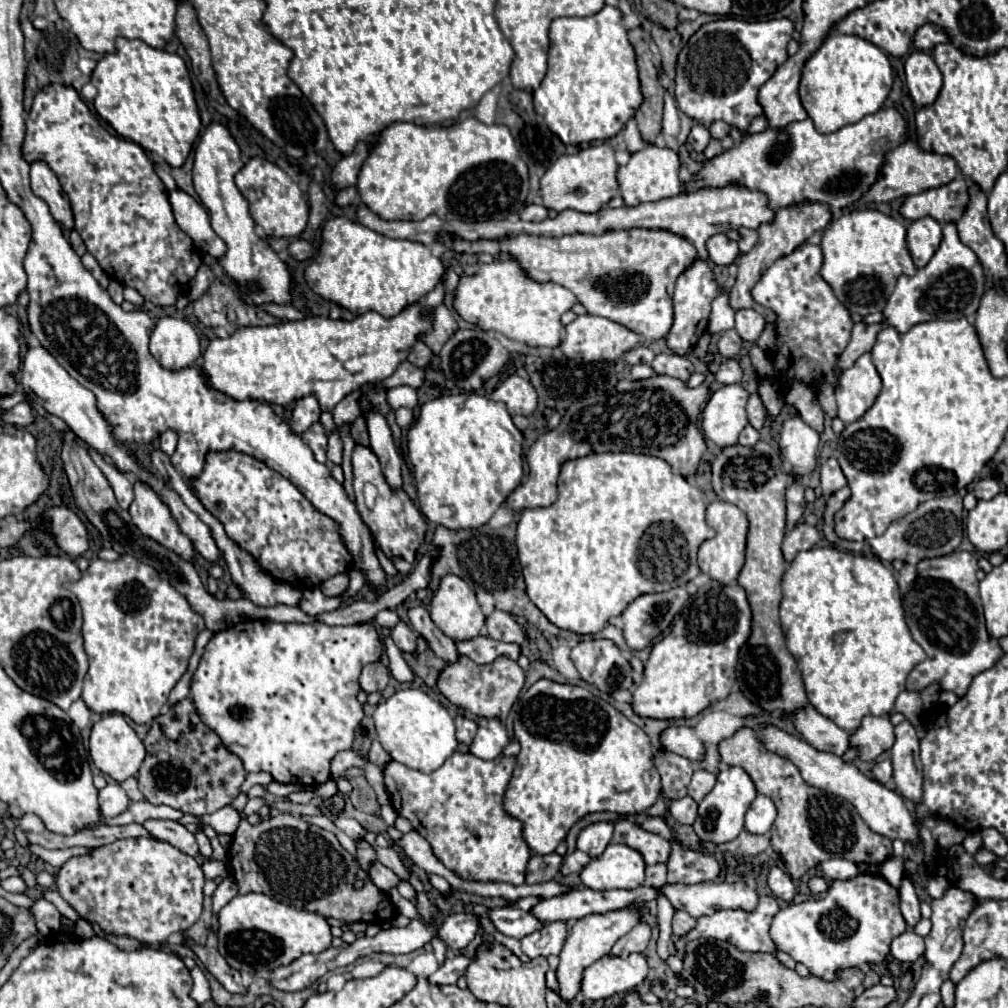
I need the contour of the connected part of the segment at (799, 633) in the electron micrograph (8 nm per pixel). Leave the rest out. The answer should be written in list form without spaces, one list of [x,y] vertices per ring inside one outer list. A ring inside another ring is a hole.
[[[812,548],[798,554],[784,572],[782,594],[782,630],[786,634],[788,650],[796,658],[802,672],[810,704],[846,732],[858,730],[862,718],[868,714],[886,716],[894,708],[898,694],[906,688],[906,676],[910,670],[926,658],[922,646],[910,636],[900,590],[892,570],[888,570],[880,560],[852,556],[852,552]]]

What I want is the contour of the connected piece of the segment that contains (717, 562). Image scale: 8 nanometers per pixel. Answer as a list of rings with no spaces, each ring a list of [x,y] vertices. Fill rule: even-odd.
[[[714,500],[706,508],[706,524],[716,530],[716,536],[712,540],[704,540],[698,550],[698,566],[700,570],[720,582],[720,584],[730,584],[738,578],[742,566],[744,566],[744,552],[746,552],[746,536],[748,536],[748,520],[746,514],[736,508],[734,504]]]

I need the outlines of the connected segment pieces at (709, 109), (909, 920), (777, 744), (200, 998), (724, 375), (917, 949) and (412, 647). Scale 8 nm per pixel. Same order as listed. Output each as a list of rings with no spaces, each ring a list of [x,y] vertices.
[[[726,18],[704,24],[678,56],[674,92],[678,108],[706,126],[714,120],[724,120],[744,132],[752,118],[762,116],[762,106],[756,100],[758,90],[788,60],[792,32],[794,24],[786,18],[768,22]]]
[[[904,878],[900,886],[900,910],[902,910],[906,924],[914,928],[916,922],[920,920],[920,900],[914,890],[914,884],[908,878]]]
[[[766,726],[760,740],[764,742],[764,746],[770,752],[776,752],[788,760],[792,760],[792,764],[802,772],[802,778],[810,784],[810,786],[818,786],[826,792],[838,794],[842,798],[846,798],[850,804],[854,804],[854,808],[858,810],[858,814],[864,818],[864,822],[878,834],[888,836],[892,840],[900,838],[904,842],[916,842],[918,840],[918,828],[914,824],[914,818],[910,816],[908,808],[904,806],[904,800],[900,794],[896,794],[894,790],[888,790],[886,786],[882,786],[880,782],[864,776],[854,764],[844,762],[842,758],[834,756],[834,754],[826,754],[816,750],[814,746],[810,746],[804,740],[798,740],[774,726]]]
[[[198,966],[192,968],[192,980],[194,980],[194,986],[192,986],[190,996],[192,996],[198,1004],[208,1002],[208,1000],[210,1000],[210,984],[208,984],[204,972],[202,972]]]
[[[724,360],[720,364],[720,370],[714,374],[714,380],[718,384],[728,386],[728,384],[738,384],[742,380],[742,376],[744,376],[742,368],[740,368],[740,364],[736,360]]]
[[[906,930],[906,934],[894,938],[890,954],[900,962],[916,962],[924,954],[924,938],[912,930]]]
[[[398,622],[392,630],[392,640],[394,644],[402,650],[402,652],[408,652],[408,654],[416,654],[416,632],[404,624],[404,622]]]

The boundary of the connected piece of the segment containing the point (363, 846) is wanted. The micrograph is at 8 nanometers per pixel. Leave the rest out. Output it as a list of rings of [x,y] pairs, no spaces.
[[[364,840],[358,844],[356,852],[358,852],[356,856],[358,856],[358,858],[362,858],[362,864],[364,864],[364,866],[370,866],[370,862],[372,862],[372,860],[376,860],[374,850],[372,850],[372,848],[370,848],[370,844],[366,844]]]

